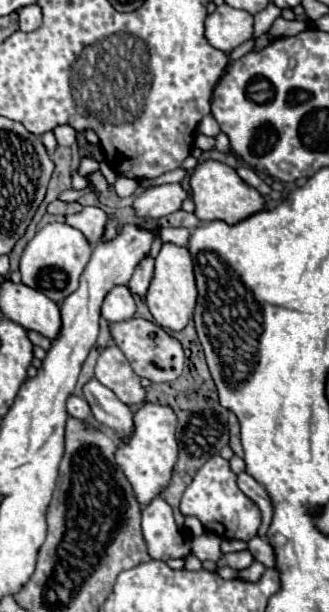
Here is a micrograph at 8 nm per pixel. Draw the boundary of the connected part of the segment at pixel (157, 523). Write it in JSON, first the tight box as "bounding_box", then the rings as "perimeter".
{"bounding_box":[142,498,192,562],"perimeter":[[[154,498],[146,508],[142,508],[142,534],[148,554],[154,560],[166,562],[190,554],[192,540],[178,530],[172,508],[162,498]]]}

